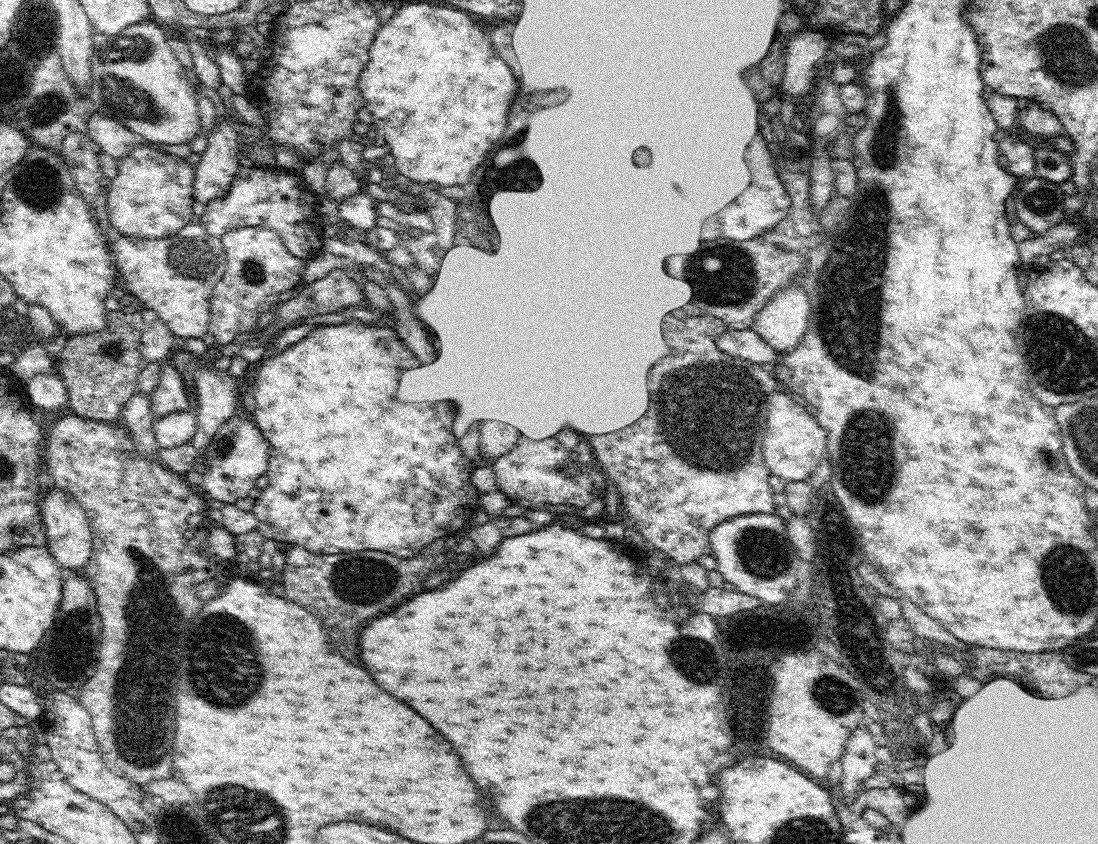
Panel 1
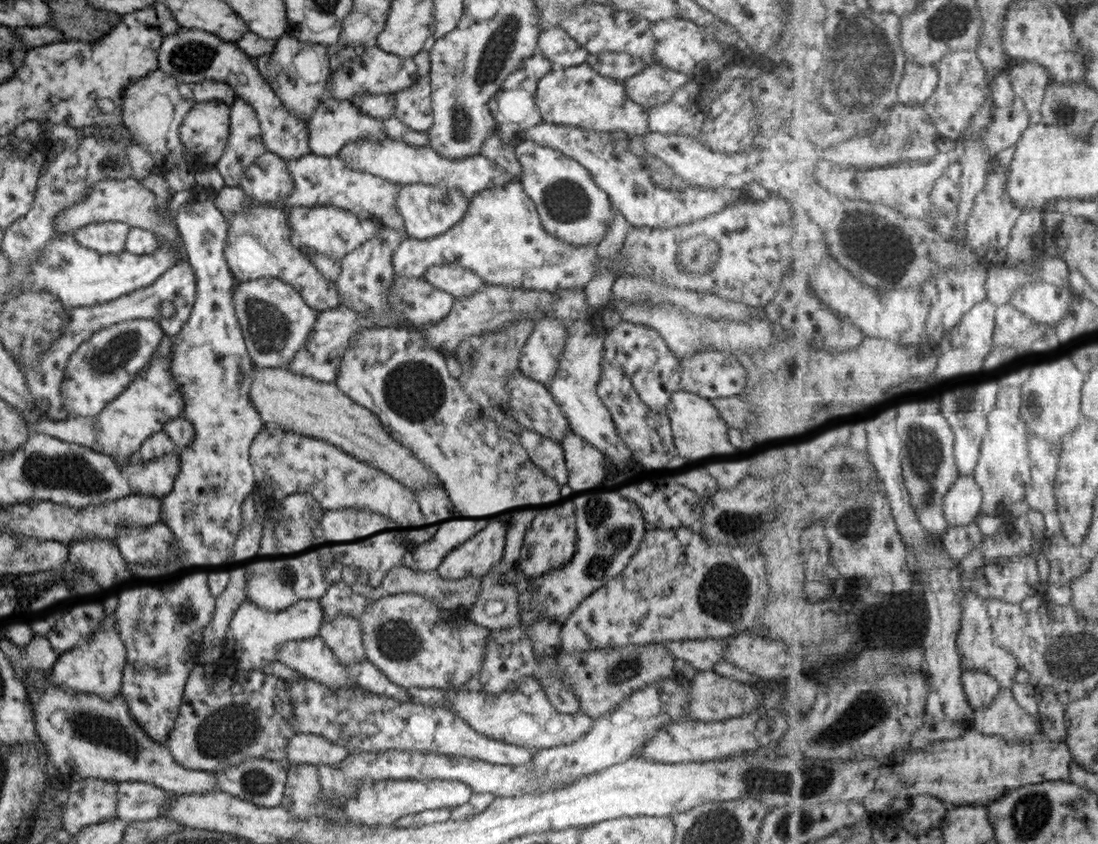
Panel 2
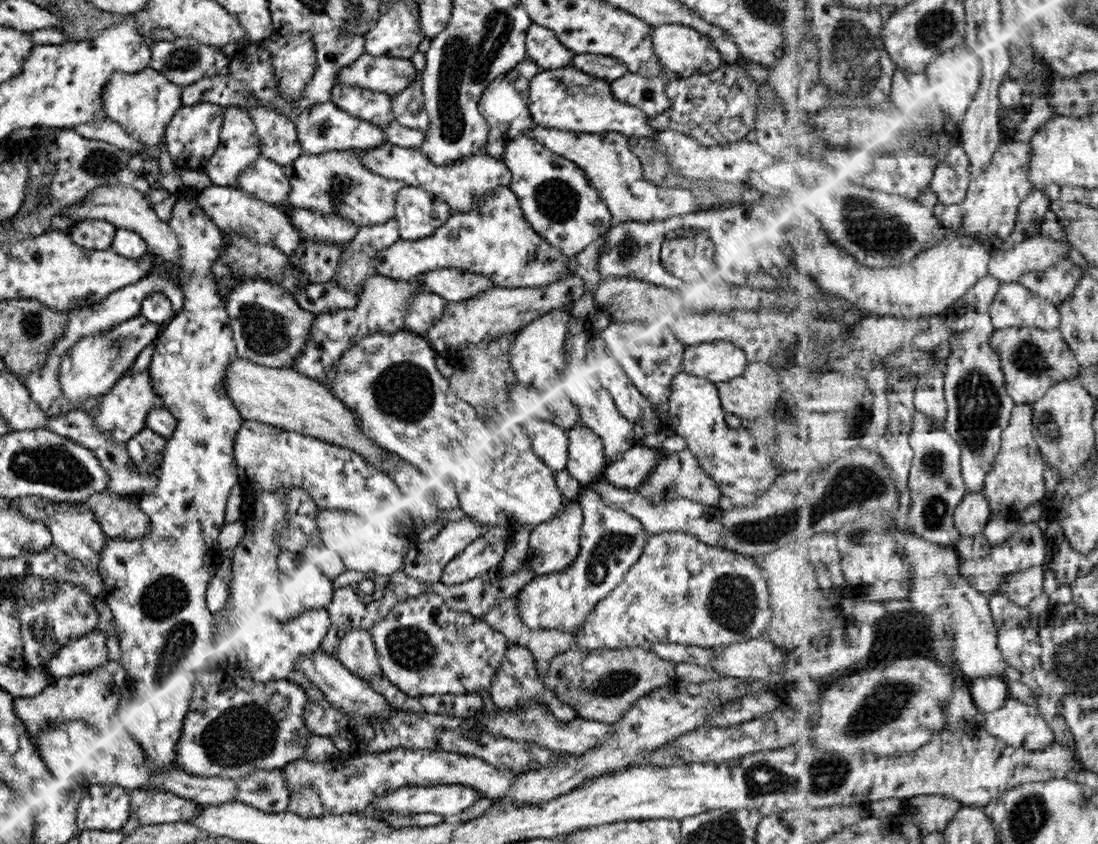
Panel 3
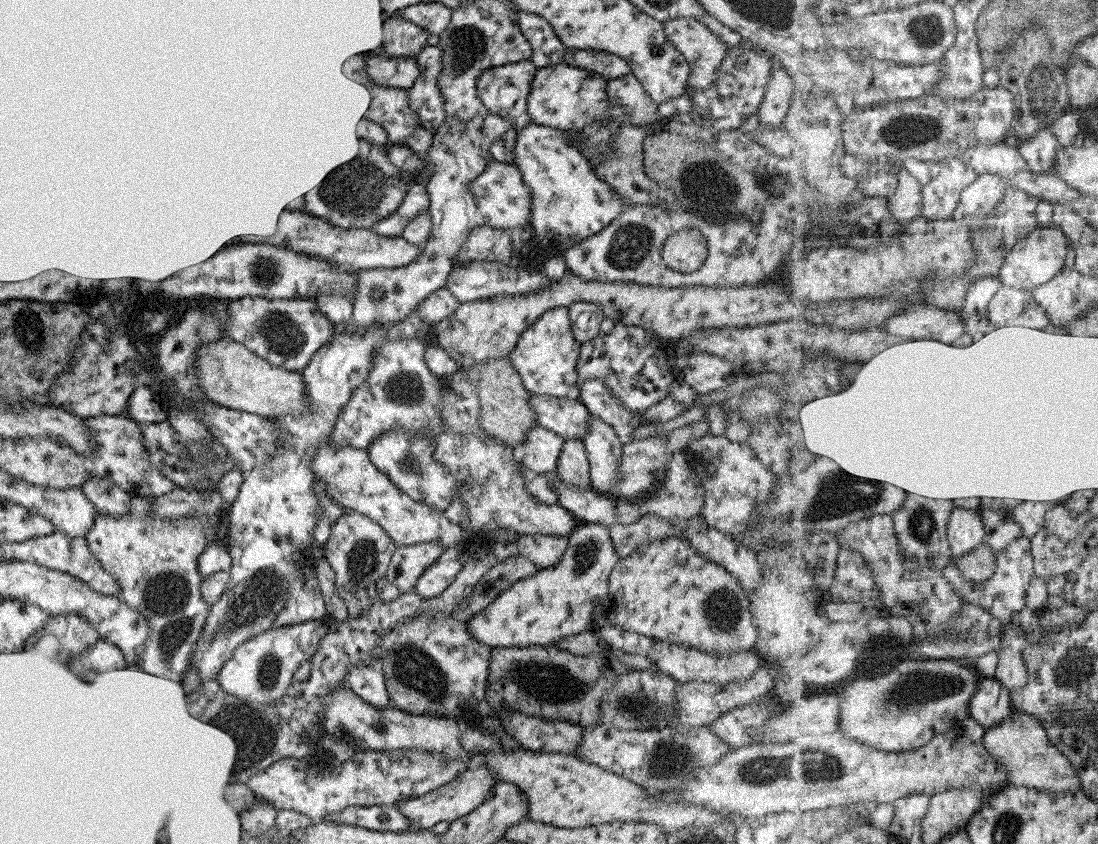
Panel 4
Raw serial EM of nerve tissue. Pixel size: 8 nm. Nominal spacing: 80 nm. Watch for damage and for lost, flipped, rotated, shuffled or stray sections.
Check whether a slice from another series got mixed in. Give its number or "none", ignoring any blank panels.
1

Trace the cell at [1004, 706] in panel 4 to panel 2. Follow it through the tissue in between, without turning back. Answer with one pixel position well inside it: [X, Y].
[983, 689]

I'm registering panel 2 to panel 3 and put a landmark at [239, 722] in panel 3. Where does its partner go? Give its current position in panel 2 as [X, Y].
[230, 715]

